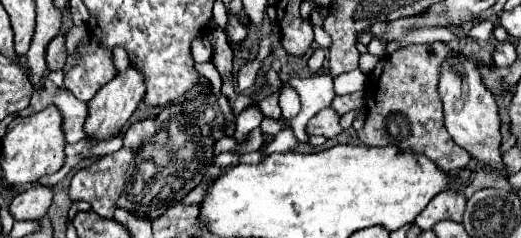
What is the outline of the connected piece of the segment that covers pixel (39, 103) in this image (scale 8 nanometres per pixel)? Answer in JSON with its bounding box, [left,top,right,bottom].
[16,79,87,143]

